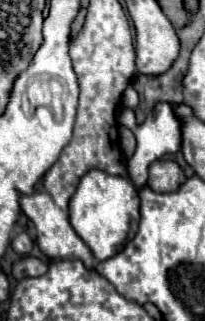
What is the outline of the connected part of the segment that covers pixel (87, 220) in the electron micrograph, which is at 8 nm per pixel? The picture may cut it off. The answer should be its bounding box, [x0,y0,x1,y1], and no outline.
[69,170,139,262]

